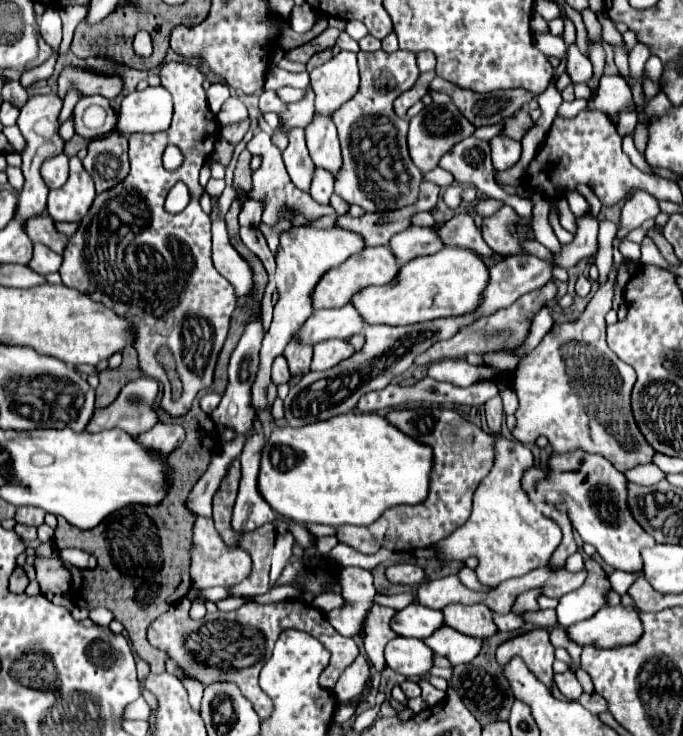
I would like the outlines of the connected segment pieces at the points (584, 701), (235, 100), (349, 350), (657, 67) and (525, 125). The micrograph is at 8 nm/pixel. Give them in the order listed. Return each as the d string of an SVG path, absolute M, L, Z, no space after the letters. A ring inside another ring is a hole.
M582 694L580 700L578 700L586 710L590 710L594 716L600 716L604 712L610 712L608 710L608 702L600 696L600 694Z
M231 96L217 114L218 121L222 126L240 122L248 118L248 110L237 96Z
M324 340L314 346L314 358L312 358L312 370L326 370L334 368L342 360L350 358L354 354L354 348L344 340Z
M650 56L645 64L643 76L653 81L659 81L663 73L663 64L657 56Z
M518 110L514 116L502 120L502 126L504 128L502 128L500 136L508 136L508 138L520 142L524 138L524 134L534 126L534 120L530 118L530 114L526 110Z

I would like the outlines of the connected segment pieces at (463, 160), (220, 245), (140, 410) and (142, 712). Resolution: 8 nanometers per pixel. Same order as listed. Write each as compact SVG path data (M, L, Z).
M466 138L466 140L454 144L454 148L452 148L448 154L442 156L442 160L438 162L438 166L444 168L444 170L448 170L458 184L470 184L470 186L478 188L482 194L486 194L486 196L490 196L490 198L496 198L496 200L500 200L500 202L512 206L520 218L532 220L532 210L534 210L532 198L522 198L522 196L518 198L518 196L506 194L506 192L494 182L494 166L492 166L492 160L490 160L490 146L488 146L488 142L476 140L476 138Z
M216 198L212 200L212 262L216 270L234 284L238 292L238 300L242 300L252 290L252 270L242 260L242 256L232 248L228 240L228 232L224 226L224 220L218 220L216 216Z
M142 376L128 382L120 396L102 410L96 410L86 426L86 432L102 432L110 428L120 428L130 436L150 430L158 418L152 408L158 396L158 382L154 378Z
M138 698L134 704L130 704L130 708L126 708L124 718L132 718L132 720L148 720L150 718L150 706L144 698Z

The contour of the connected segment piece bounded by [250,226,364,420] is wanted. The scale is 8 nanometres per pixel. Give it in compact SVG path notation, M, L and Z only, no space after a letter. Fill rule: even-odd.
M302 226L302 228L292 228L280 236L280 246L276 252L276 286L278 286L280 298L274 306L272 326L262 340L258 372L256 372L256 380L252 384L252 392L250 392L250 408L254 410L254 420L258 418L258 412L268 408L266 390L270 386L270 368L272 368L274 358L284 352L284 348L292 340L294 332L312 314L310 292L312 292L314 284L322 278L324 272L328 272L334 266L340 266L346 258L360 252L362 248L364 248L364 242L358 234L348 232L348 230L340 230L340 228L316 230L316 228Z

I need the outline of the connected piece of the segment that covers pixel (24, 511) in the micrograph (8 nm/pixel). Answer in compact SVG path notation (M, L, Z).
M22 506L16 510L16 522L28 526L40 526L44 524L45 514L42 508Z

